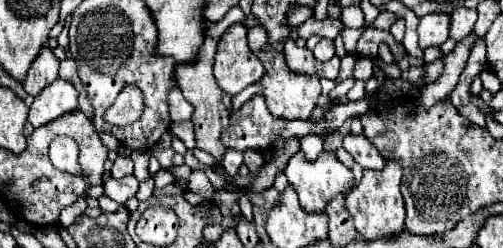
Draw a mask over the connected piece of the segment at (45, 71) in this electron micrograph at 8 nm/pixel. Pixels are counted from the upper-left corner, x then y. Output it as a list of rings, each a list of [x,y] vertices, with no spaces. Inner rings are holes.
[[[45,45],[39,51],[37,59],[31,63],[31,69],[27,71],[27,77],[23,81],[23,89],[35,97],[43,87],[47,87],[57,79],[57,71],[59,71],[59,59],[53,55],[51,47]]]

